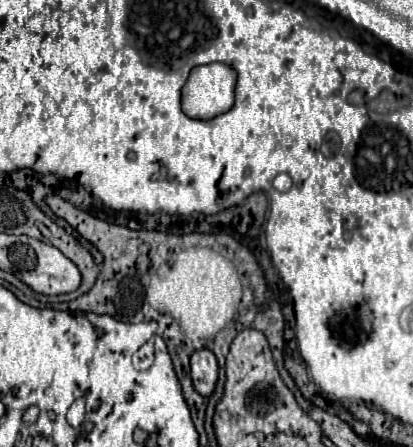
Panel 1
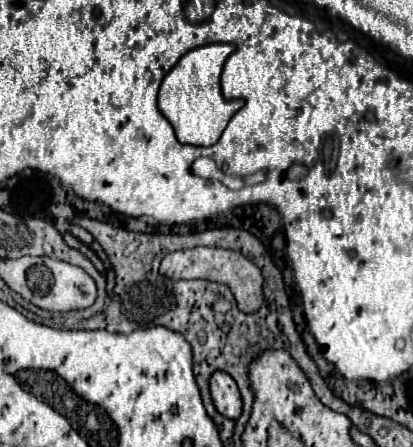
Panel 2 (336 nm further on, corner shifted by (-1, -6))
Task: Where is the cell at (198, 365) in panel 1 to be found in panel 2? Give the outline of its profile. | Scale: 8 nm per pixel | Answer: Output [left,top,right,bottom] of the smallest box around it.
[210,372,242,420]

